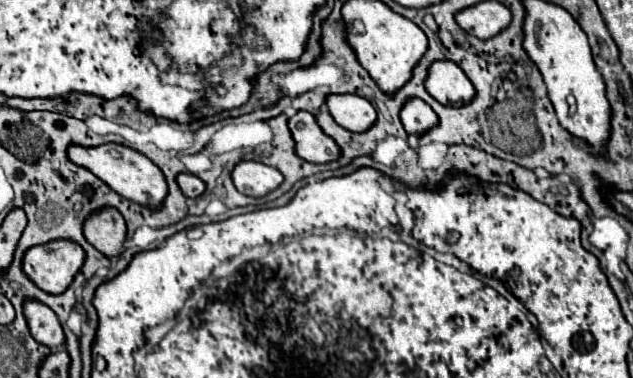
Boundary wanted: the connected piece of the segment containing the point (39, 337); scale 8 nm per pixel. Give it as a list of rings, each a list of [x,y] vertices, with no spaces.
[[[27,301],[23,309],[25,309],[25,317],[29,323],[31,335],[37,343],[47,345],[47,347],[63,345],[63,339],[65,339],[63,327],[57,315],[47,305],[37,303],[37,301]]]

